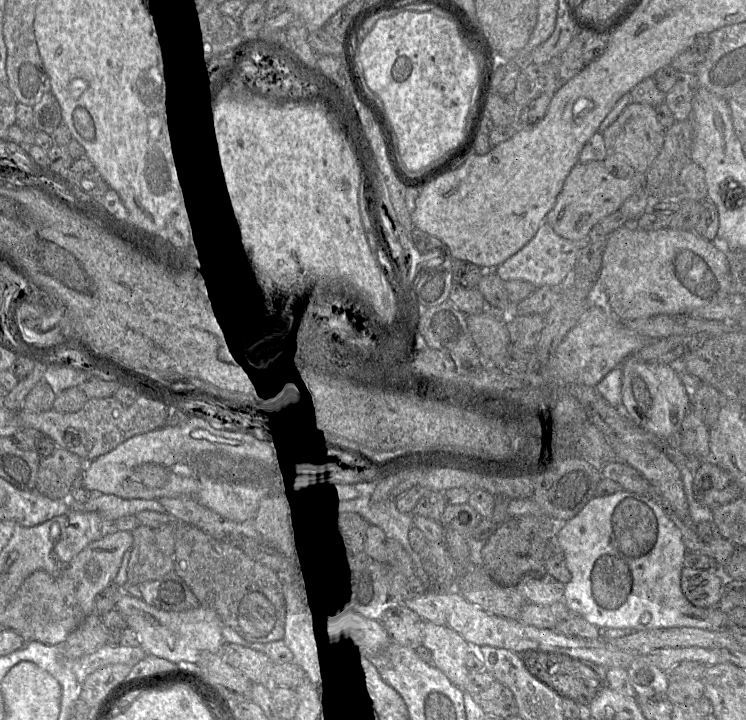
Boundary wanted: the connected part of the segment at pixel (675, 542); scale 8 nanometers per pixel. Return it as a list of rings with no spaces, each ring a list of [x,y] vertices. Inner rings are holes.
[[[624,489],[607,496],[595,496],[578,514],[564,523],[557,537],[565,554],[566,565],[571,572],[571,580],[565,585],[564,603],[570,611],[581,614],[593,625],[601,628],[628,628],[637,631],[674,627],[715,630],[727,627],[727,617],[719,607],[696,607],[685,597],[681,588],[681,574],[682,569],[686,566],[688,551],[683,541],[682,532],[671,519],[665,508],[651,496],[640,495]]]

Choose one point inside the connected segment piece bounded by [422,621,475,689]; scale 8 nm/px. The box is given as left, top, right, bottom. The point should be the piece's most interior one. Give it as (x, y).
(449, 648)

